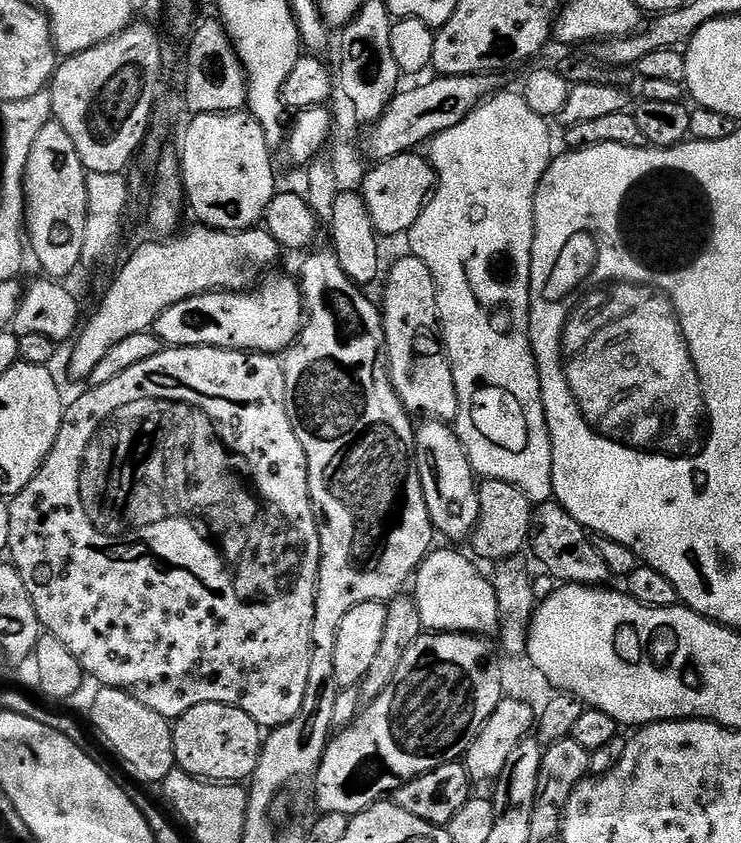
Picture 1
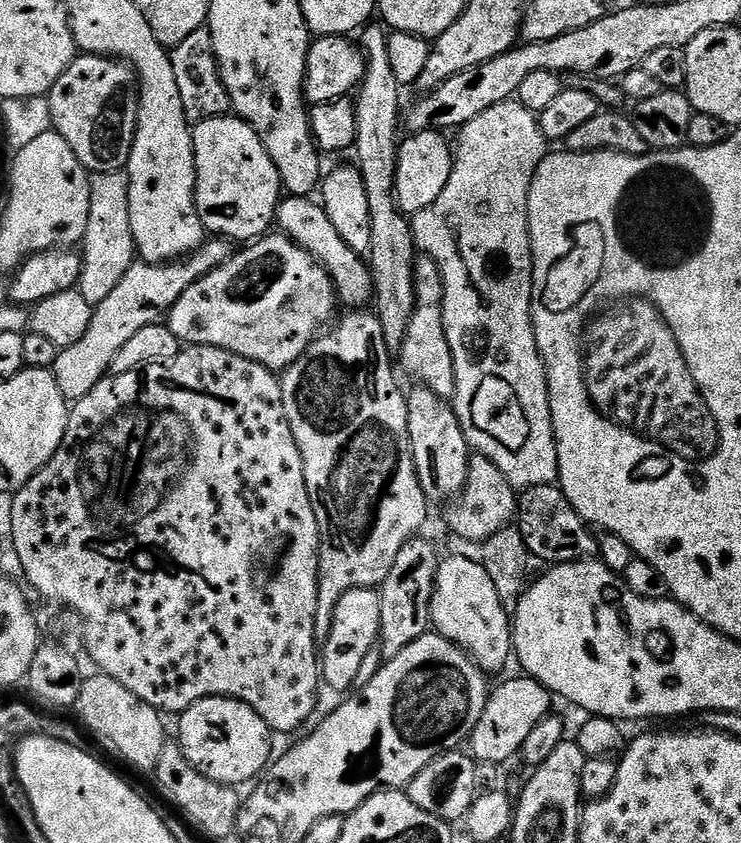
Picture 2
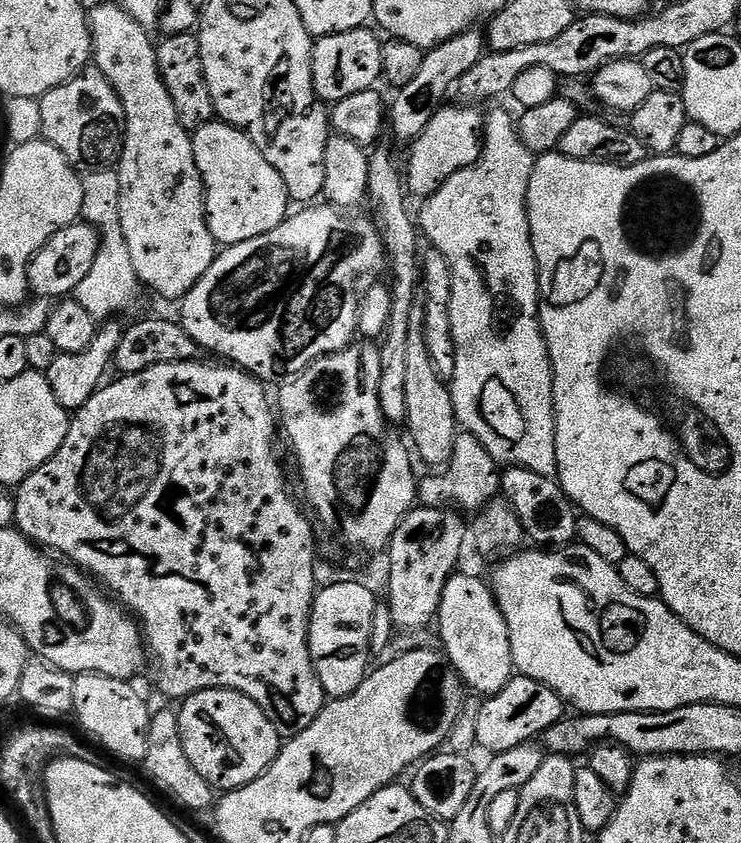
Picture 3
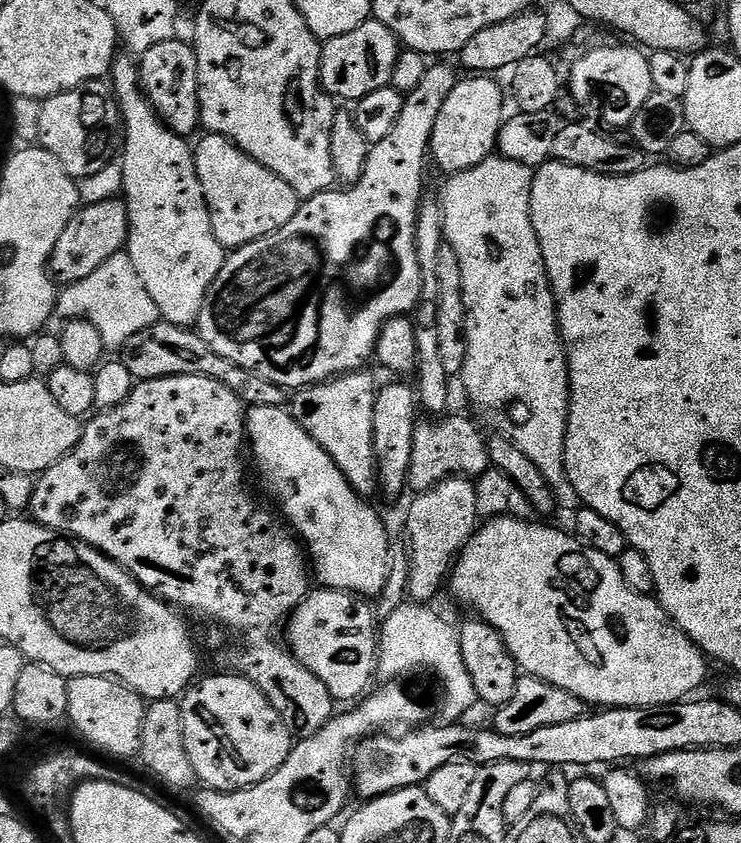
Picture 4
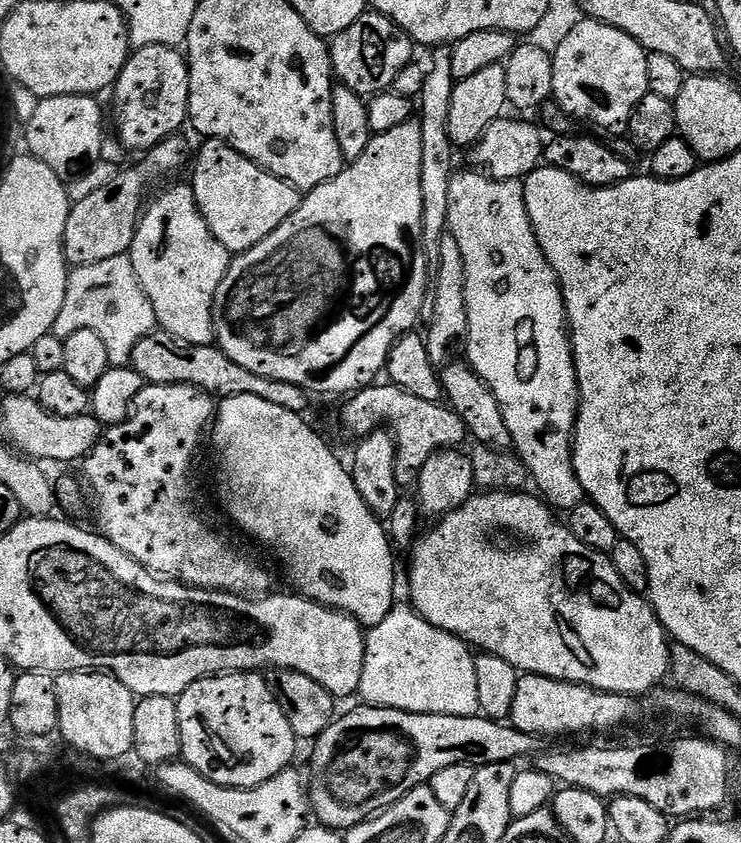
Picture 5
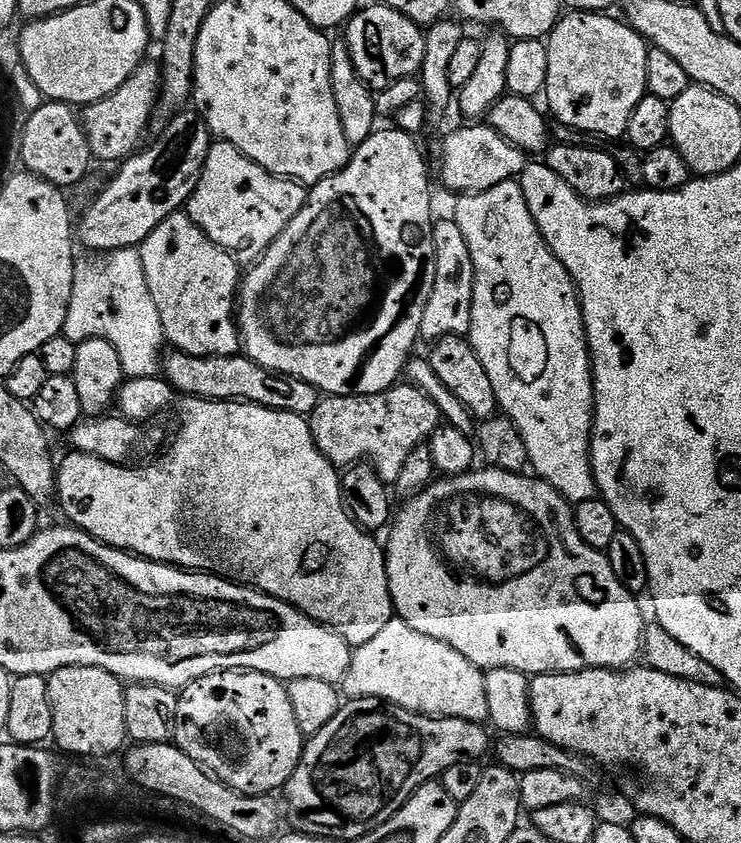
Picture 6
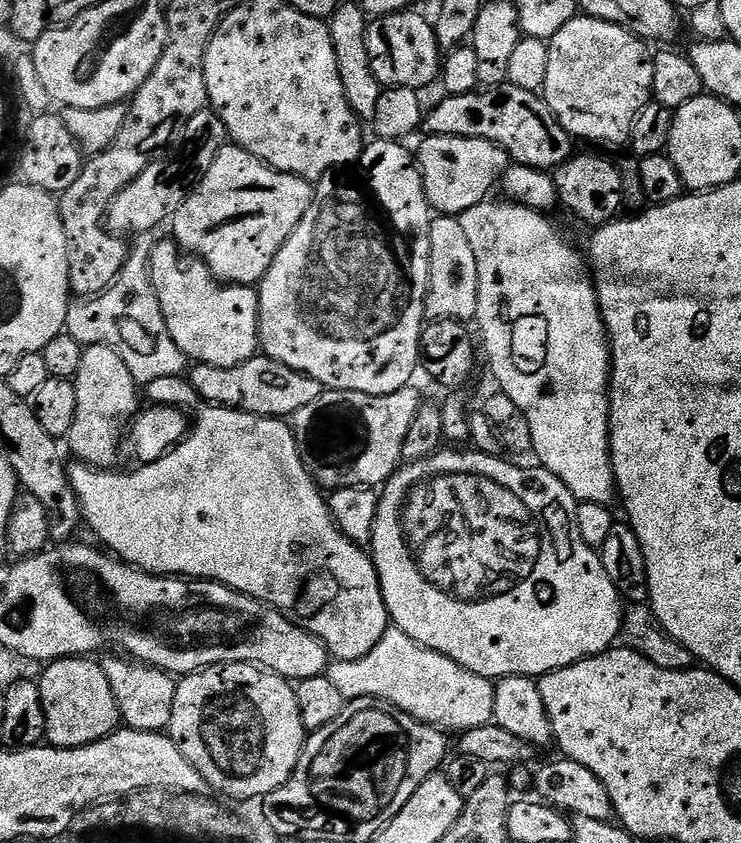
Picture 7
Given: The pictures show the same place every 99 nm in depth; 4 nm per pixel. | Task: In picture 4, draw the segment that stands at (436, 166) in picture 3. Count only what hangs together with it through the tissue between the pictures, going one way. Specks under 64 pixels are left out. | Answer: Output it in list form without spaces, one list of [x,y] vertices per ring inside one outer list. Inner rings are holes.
[[[472,74],[467,78],[457,79],[454,90],[450,90],[450,98],[442,102],[442,110],[438,110],[438,122],[434,122],[430,160],[444,174],[470,170],[497,151],[500,128],[506,119],[506,92],[492,80],[495,79],[488,74]]]

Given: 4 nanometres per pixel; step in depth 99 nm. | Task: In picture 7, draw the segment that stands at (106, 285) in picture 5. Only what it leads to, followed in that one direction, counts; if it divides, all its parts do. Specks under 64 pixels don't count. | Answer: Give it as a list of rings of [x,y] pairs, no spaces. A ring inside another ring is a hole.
[[[133,243],[118,278],[99,296],[69,303],[64,323],[67,335],[73,336],[79,344],[110,346],[110,350],[117,352],[122,362],[126,362],[130,374],[140,386],[147,386],[154,382],[154,378],[184,376],[190,364],[184,352],[178,350],[174,338],[170,338],[170,330],[166,330],[166,318],[162,318],[162,306],[158,306],[148,269],[151,256],[151,243]]]

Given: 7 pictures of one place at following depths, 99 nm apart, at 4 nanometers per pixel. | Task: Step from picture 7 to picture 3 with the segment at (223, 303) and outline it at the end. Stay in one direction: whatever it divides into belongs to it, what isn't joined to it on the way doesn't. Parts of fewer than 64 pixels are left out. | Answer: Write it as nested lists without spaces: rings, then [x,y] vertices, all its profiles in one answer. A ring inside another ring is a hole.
[[[113,2],[100,4],[96,9],[91,9],[88,25],[92,27],[92,60],[94,61],[95,71],[104,76],[106,82],[110,82],[110,86],[114,90],[114,94],[118,94],[118,98],[122,102],[122,110],[126,114],[124,149],[120,155],[120,163],[118,165],[120,174],[120,198],[118,201],[120,220],[118,220],[118,226],[126,238],[126,246],[130,246],[130,259],[134,262],[134,270],[138,274],[141,285],[147,291],[149,288],[150,291],[157,292],[158,295],[165,296],[168,300],[179,301],[210,270],[210,266],[216,261],[218,255],[216,239],[212,237],[208,229],[208,215],[206,214],[206,202],[204,201],[204,183],[202,182],[202,174],[198,174],[198,162],[194,162],[192,138],[190,133],[180,125],[178,110],[174,106],[174,98],[170,98],[170,90],[166,90],[166,82],[158,70],[158,58],[156,57],[157,45],[154,43],[154,40],[152,44],[151,38],[148,37],[151,36],[149,29],[143,28],[126,10],[120,9]]]

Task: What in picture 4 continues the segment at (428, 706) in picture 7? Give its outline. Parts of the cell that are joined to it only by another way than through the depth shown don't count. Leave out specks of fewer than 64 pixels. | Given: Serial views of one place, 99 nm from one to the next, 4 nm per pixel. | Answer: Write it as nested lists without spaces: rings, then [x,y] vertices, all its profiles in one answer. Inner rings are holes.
[[[406,602],[402,606],[398,606],[398,610],[394,610],[394,614],[390,614],[390,618],[386,618],[382,621],[378,628],[378,672],[379,675],[384,675],[388,677],[384,678],[404,678],[400,676],[404,676],[407,672],[416,672],[419,668],[425,668],[428,672],[433,672],[434,675],[440,679],[440,688],[444,691],[444,697],[440,700],[440,712],[445,717],[443,718],[445,721],[448,722],[460,722],[463,721],[463,716],[466,715],[473,706],[477,705],[478,698],[477,698],[477,691],[474,689],[474,682],[470,679],[470,674],[468,667],[466,666],[465,662],[462,659],[462,648],[460,646],[460,633],[458,631],[457,625],[454,623],[451,624],[448,620],[443,620],[442,617],[439,616],[438,613],[432,609],[432,606],[428,604],[417,604],[415,602]]]

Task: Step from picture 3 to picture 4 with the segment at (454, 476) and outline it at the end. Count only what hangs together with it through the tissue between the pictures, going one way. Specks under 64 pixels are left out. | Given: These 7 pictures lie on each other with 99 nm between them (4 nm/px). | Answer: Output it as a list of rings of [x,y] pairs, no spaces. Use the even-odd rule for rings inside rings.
[[[445,415],[443,418],[428,418],[428,421],[417,423],[414,430],[414,454],[410,454],[410,470],[408,471],[408,488],[413,493],[419,494],[430,490],[438,482],[448,476],[466,476],[475,478],[483,474],[490,466],[488,462],[488,441],[485,433],[476,429],[472,420],[464,416]]]

